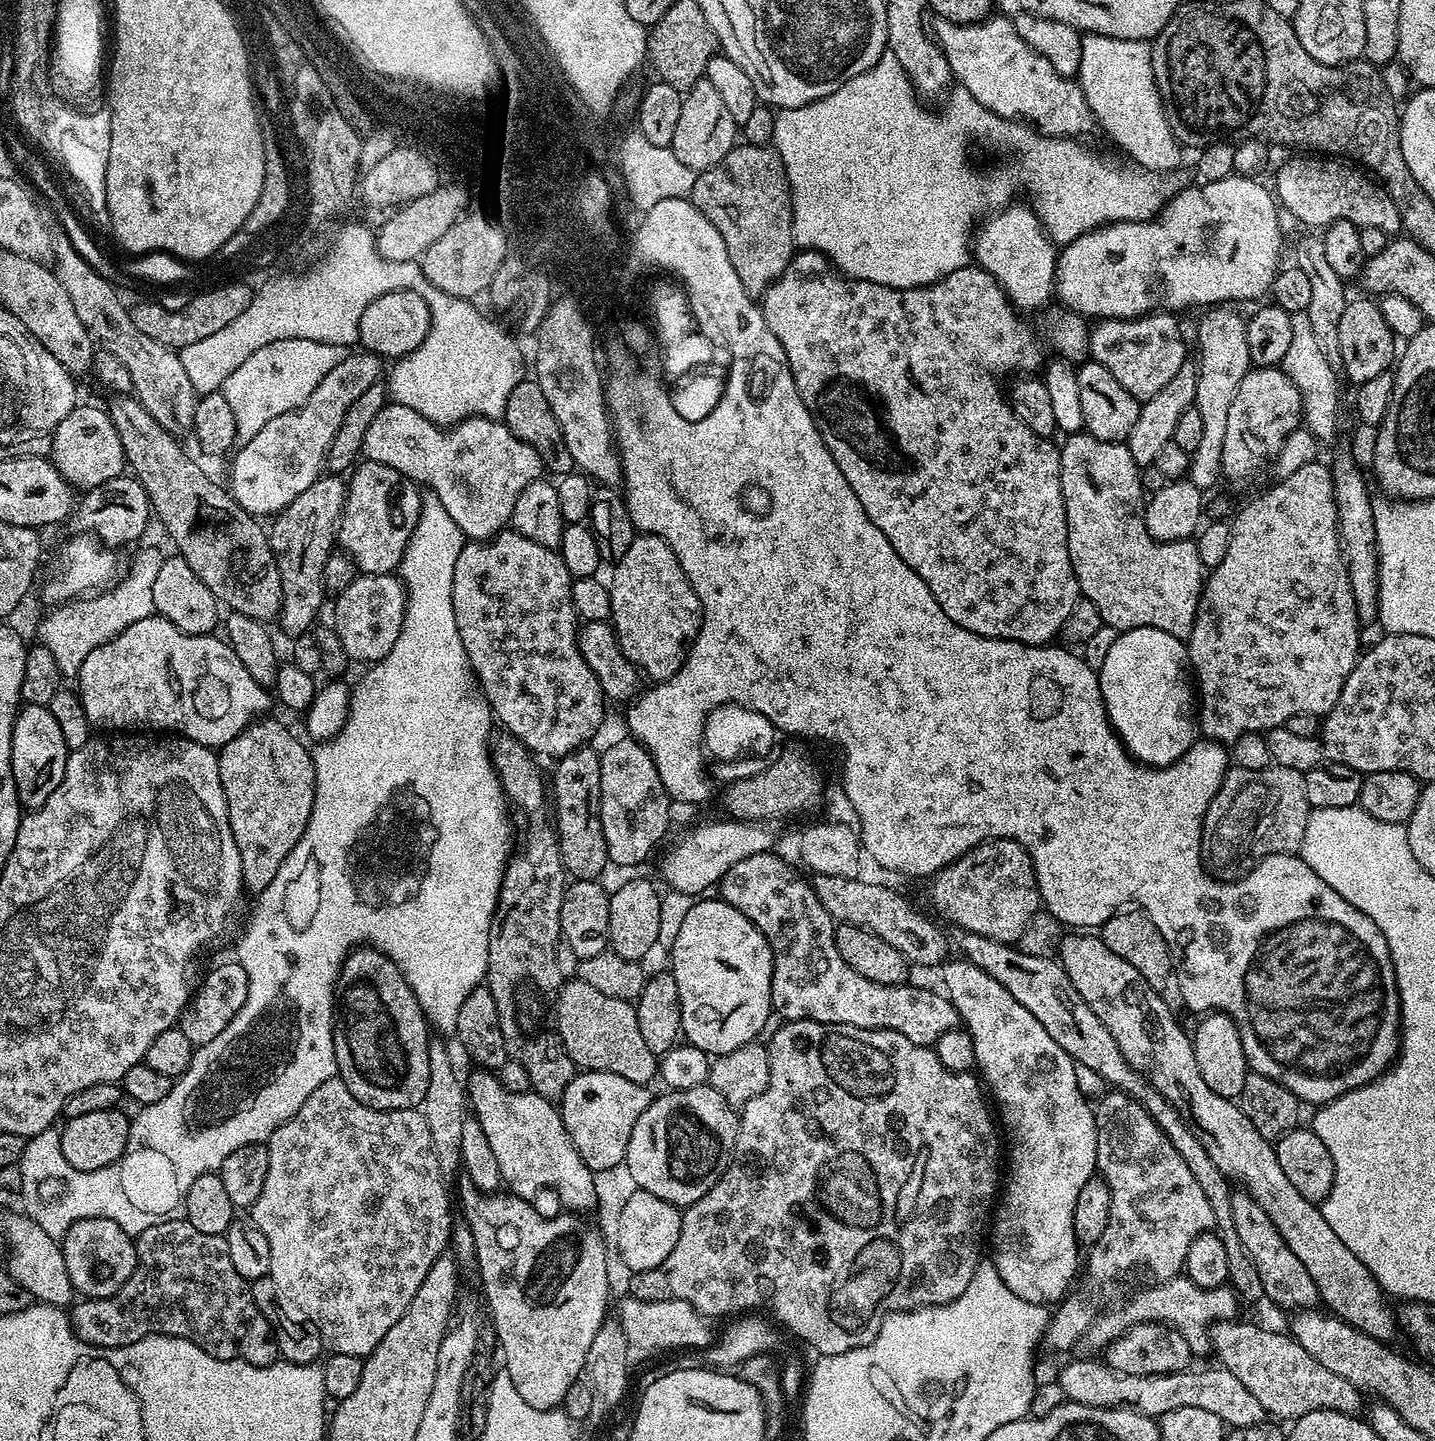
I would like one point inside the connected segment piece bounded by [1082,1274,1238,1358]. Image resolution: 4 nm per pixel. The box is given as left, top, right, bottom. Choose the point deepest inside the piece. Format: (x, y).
(1179, 1303)

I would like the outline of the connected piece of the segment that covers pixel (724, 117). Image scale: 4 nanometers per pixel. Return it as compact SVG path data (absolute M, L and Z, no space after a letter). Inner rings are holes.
M707 78L699 80L694 87L683 93L683 97L682 115L678 117L671 149L678 156L679 162L699 174L705 168L712 168L718 162L722 162L722 158L726 158L730 149L736 147L738 126L734 118L730 118L730 110L726 110L718 90L714 90Z

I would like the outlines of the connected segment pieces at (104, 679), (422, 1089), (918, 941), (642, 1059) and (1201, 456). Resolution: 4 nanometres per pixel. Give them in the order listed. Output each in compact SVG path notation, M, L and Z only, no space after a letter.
M155 614L134 622L134 626L126 626L122 634L98 650L90 650L86 662L82 662L78 683L80 701L93 729L167 730L213 750L219 750L238 738L244 728L263 717L267 713L264 711L274 704L269 689L250 678L246 666L242 666L227 639L216 634L191 636Z
M367 946L357 947L348 953L344 965L340 967L338 984L344 989L338 992L338 1011L334 1016L332 1037L339 1080L346 1090L350 1090L350 1094L354 1094L354 1098L358 1098L358 1102L362 1102L362 1106L383 1112L419 1109L426 1098L426 1085L430 1082L430 1025L414 990L410 990L393 960L384 952Z
M813 875L810 883L818 894L818 902L826 906L833 920L841 924L867 928L869 932L882 938L882 942L890 942L890 946L894 946L894 950L901 952L905 960L913 965L943 965L949 959L948 948L950 949L950 940L946 932L944 934L938 925L923 916L906 897L899 896L894 889L887 888L884 884L871 884L864 879Z
M568 978L561 983L556 994L554 1011L560 1040L577 1069L622 1074L622 1078L630 1078L630 1082L645 1086L657 1079L658 1058L647 1048L638 1030L635 1003L622 998L609 998L587 982Z
M1214 306L1198 324L1198 358L1196 358L1198 387L1195 391L1195 407L1202 416L1202 434L1198 446L1190 454L1187 479L1202 490L1209 490L1221 483L1222 442L1226 438L1226 425L1230 412L1230 403L1241 385L1242 378L1251 369L1249 343L1246 342L1247 321L1226 306Z

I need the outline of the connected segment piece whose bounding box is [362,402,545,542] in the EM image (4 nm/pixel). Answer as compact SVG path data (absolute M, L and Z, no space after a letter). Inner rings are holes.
M398 402L385 403L378 418L370 422L362 456L364 460L373 460L398 470L400 476L416 481L417 485L425 489L428 487L442 502L442 506L446 506L450 518L458 522L465 537L472 542L490 540L505 531L512 523L512 511L514 502L518 502L518 494L522 494L530 482L541 479L545 471L539 454L529 444L518 439L499 419L471 416L459 424L443 428L430 422L430 418L418 414L418 410L410 410L410 406L402 406Z

